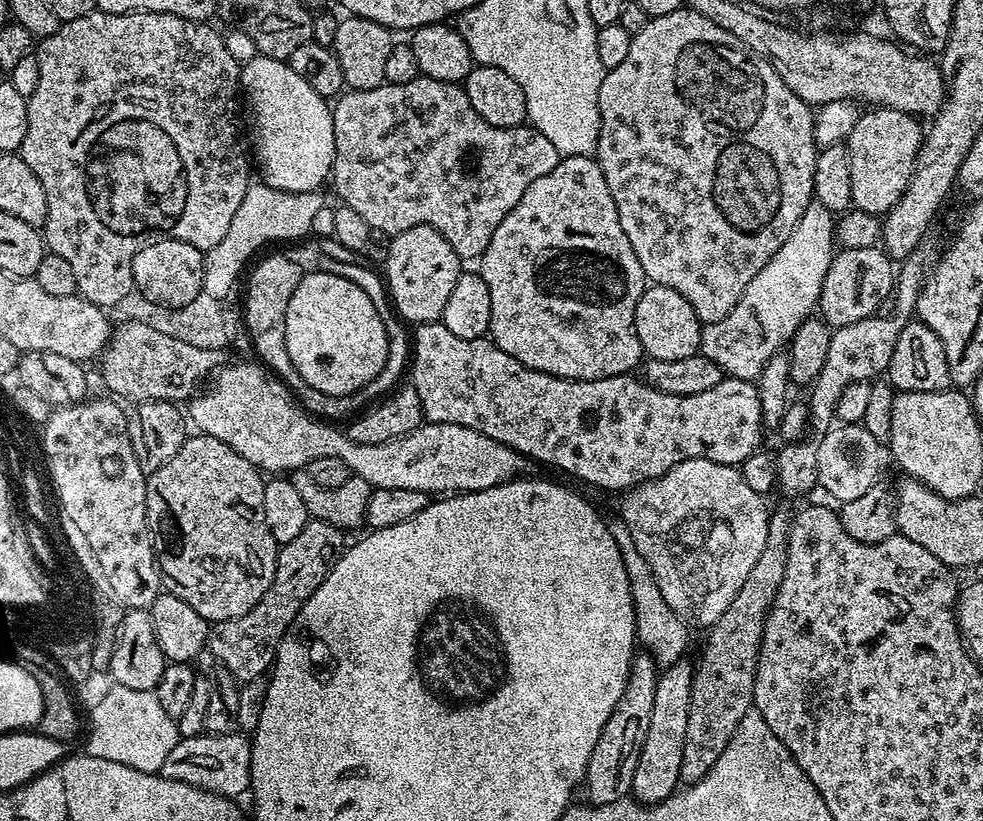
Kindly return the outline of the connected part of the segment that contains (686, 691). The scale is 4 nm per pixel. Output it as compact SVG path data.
M689 659L679 660L667 669L663 669L658 675L655 684L653 713L650 714L650 725L646 732L639 754L638 766L635 767L634 782L632 783L633 797L644 805L656 805L671 799L675 788L680 784L680 772L682 754L685 752L685 738L687 723L689 722L690 690L693 680L693 663Z

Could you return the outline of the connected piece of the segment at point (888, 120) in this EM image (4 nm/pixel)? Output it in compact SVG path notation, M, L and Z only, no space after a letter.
M873 107L871 110L861 111L860 120L850 130L846 147L850 158L850 190L852 191L852 208L865 211L866 214L883 217L902 198L908 188L912 171L916 169L920 155L922 141L922 124L915 116L902 110L893 108Z

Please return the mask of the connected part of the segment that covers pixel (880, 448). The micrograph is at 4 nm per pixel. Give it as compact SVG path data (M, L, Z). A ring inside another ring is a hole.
M863 423L836 424L829 427L816 445L818 454L817 485L834 495L837 503L854 501L870 490L877 480L882 468L890 462L890 452L885 445L873 438Z

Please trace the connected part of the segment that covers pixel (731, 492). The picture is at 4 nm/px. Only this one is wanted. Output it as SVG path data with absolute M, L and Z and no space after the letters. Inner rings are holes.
M694 458L678 462L678 466L666 474L627 489L622 499L619 519L629 528L630 544L636 547L635 555L652 572L658 590L662 590L662 598L666 598L666 606L670 606L689 629L711 628L718 618L722 618L726 606L734 602L734 594L738 594L766 546L770 508L764 505L765 497L746 483L739 467Z

